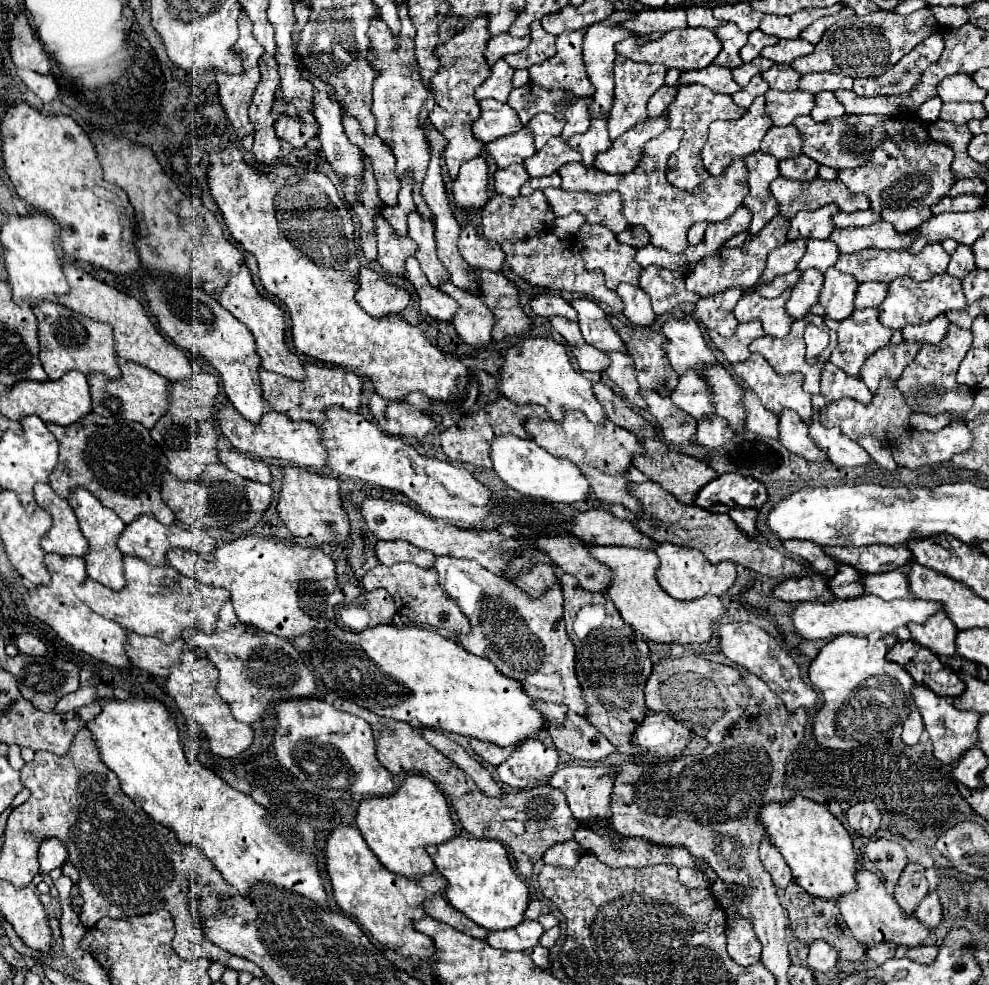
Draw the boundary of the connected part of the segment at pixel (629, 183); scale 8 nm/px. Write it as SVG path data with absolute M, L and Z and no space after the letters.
M666 130L662 136L648 140L644 146L642 160L638 162L638 166L630 174L608 174L608 172L602 172L596 168L586 168L580 162L566 164L566 168L558 170L558 174L562 176L562 190L584 190L584 192L592 192L592 194L602 194L602 192L612 192L612 190L620 192L622 194L622 214L630 226L644 226L650 232L650 242L658 248L666 248L668 252L684 252L688 248L686 234L688 234L692 224L702 222L702 220L704 222L726 220L726 216L730 216L734 212L734 208L738 208L742 204L742 196L746 196L746 172L748 170L746 170L746 164L742 158L734 158L726 166L722 176L710 176L706 182L702 182L696 188L696 194L694 192L682 192L678 188L666 184L666 166L664 164L668 162L668 156L678 150L682 134L684 134L682 130Z

